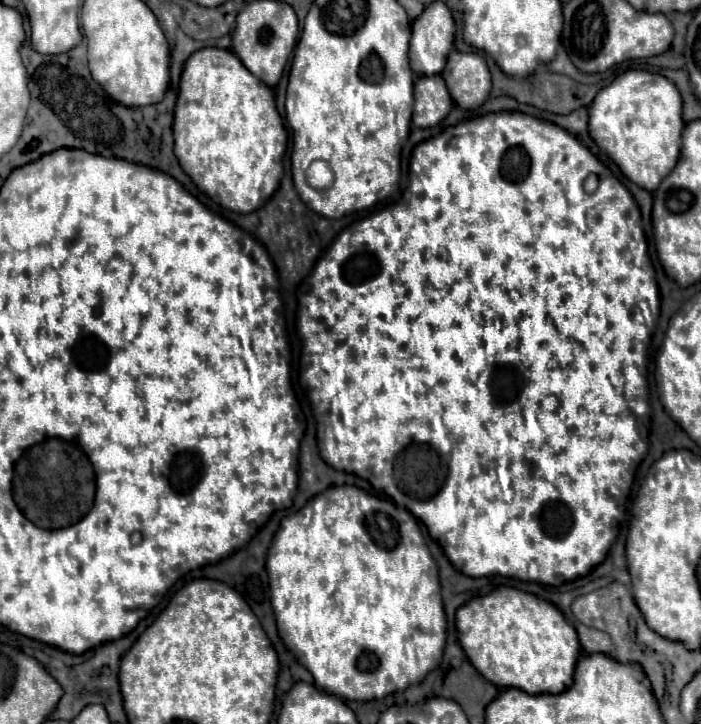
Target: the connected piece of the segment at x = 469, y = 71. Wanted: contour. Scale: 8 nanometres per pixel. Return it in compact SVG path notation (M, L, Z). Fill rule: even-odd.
M453 51L441 75L461 109L481 107L491 91L491 73L485 59L477 53Z

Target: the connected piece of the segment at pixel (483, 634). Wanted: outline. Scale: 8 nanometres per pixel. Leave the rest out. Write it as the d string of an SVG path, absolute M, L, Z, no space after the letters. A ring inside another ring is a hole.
M499 587L457 609L457 633L473 667L497 687L515 687L531 695L559 693L571 687L571 675L581 655L577 631L545 599L513 587Z

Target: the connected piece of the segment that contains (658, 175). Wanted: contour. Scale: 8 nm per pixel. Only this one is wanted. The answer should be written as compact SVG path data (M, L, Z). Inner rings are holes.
M625 71L611 85L601 89L589 105L589 135L599 149L635 185L655 191L661 179L675 167L681 149L681 95L663 75L649 71Z

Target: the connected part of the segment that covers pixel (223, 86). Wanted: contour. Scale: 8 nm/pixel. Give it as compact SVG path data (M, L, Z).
M227 49L195 51L183 69L175 109L175 155L193 183L229 211L251 213L279 187L288 130L275 107L273 89L259 83Z

